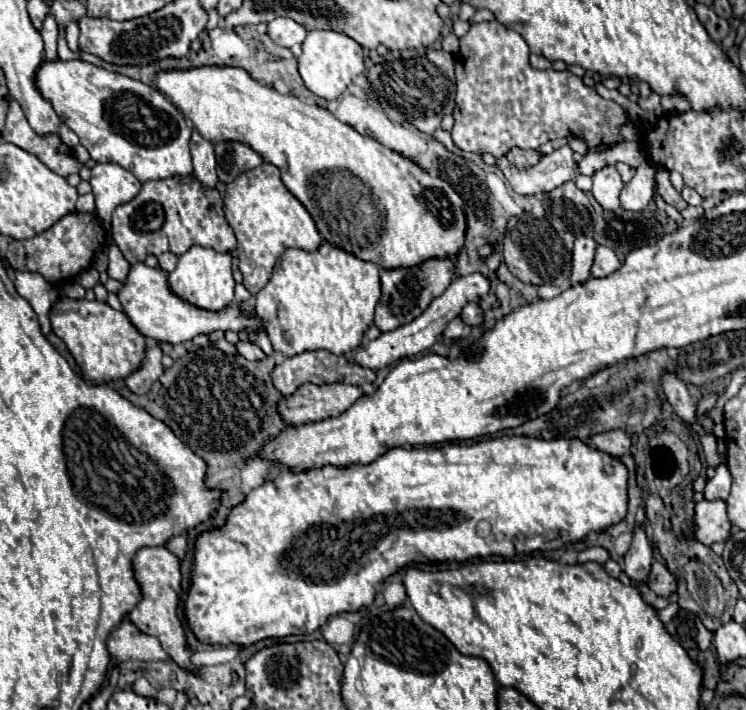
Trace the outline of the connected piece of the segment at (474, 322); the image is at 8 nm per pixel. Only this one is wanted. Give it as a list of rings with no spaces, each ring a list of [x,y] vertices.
[[[468,302],[466,308],[462,310],[462,320],[470,326],[480,326],[484,322],[484,316],[482,316],[482,308],[478,308],[478,302]]]

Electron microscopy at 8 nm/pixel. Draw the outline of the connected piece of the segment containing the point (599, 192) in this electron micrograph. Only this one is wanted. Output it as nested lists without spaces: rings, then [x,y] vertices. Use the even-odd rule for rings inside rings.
[[[606,166],[602,170],[598,170],[594,176],[594,186],[592,186],[592,194],[598,200],[598,204],[604,210],[616,210],[620,206],[618,194],[624,186],[622,178],[618,176],[618,170],[614,166]]]

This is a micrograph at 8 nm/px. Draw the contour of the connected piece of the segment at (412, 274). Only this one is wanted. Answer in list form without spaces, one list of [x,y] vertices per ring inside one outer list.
[[[430,258],[430,260],[424,260],[422,264],[416,264],[410,268],[382,270],[380,272],[382,298],[376,306],[374,324],[382,332],[390,332],[390,330],[396,330],[398,326],[408,324],[414,318],[418,318],[430,306],[430,302],[434,298],[438,298],[450,286],[450,282],[456,278],[454,264],[456,264],[454,258]]]

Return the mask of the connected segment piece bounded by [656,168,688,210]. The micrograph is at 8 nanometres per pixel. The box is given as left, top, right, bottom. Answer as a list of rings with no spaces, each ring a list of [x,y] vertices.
[[[658,168],[656,178],[658,178],[658,184],[656,184],[656,186],[658,186],[658,194],[664,198],[664,202],[666,202],[666,204],[674,206],[676,210],[682,210],[682,208],[686,208],[686,206],[688,206],[688,204],[682,200],[680,192],[672,186],[672,182],[670,182],[670,172],[668,172],[668,170]]]

